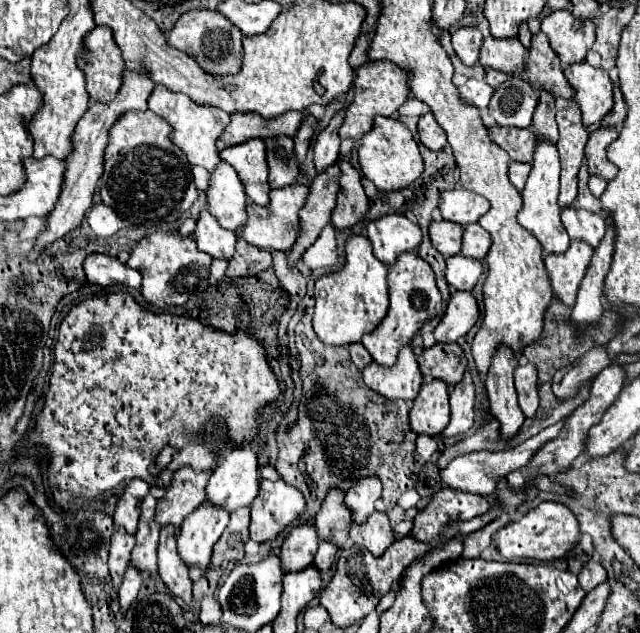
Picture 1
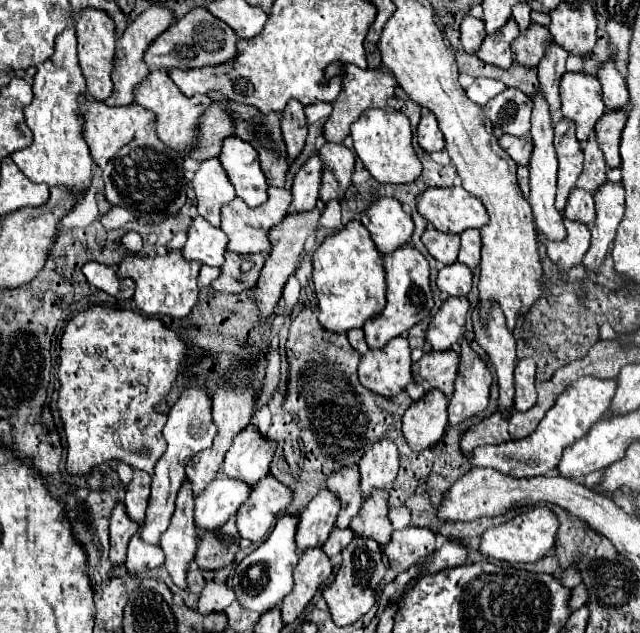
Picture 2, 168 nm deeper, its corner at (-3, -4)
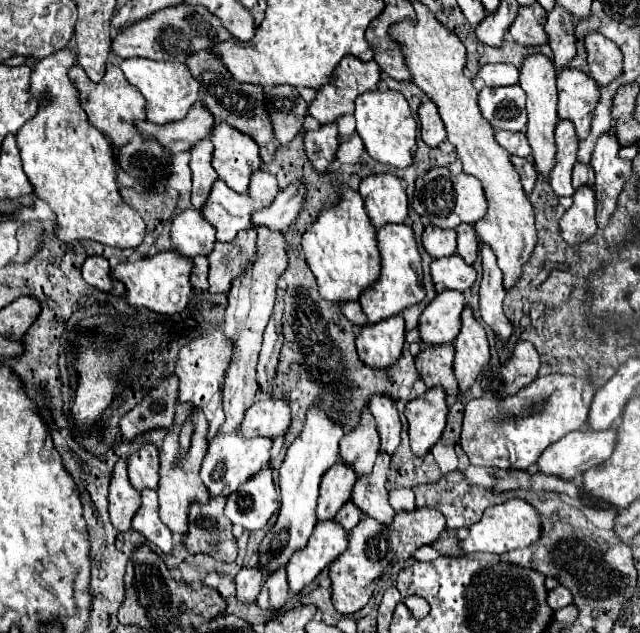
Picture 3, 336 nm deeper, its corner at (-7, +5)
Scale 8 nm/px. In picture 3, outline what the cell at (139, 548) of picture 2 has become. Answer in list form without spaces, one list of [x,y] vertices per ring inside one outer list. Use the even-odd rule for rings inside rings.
[[[143,490],[141,492],[141,508],[137,510],[131,528],[145,536],[147,542],[155,544],[163,554],[169,554],[173,550],[171,532],[163,522],[159,520],[159,500],[155,490]]]

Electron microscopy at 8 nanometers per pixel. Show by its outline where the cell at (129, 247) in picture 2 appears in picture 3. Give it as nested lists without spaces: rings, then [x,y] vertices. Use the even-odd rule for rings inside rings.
[[[67,46],[35,64],[31,76],[31,94],[39,102],[39,110],[27,126],[17,132],[17,146],[21,150],[23,170],[29,182],[35,188],[35,194],[45,200],[51,210],[57,214],[57,236],[65,242],[73,242],[77,238],[97,240],[105,246],[115,248],[137,248],[145,238],[145,222],[139,212],[123,202],[115,182],[113,168],[113,148],[111,142],[89,122],[85,110],[79,104],[79,92],[69,80],[69,70],[77,64],[77,50]]]

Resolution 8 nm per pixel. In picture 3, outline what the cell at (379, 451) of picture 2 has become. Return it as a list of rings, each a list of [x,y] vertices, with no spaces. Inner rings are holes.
[[[375,396],[369,402],[369,410],[377,424],[377,432],[381,438],[381,450],[387,454],[395,454],[395,450],[401,444],[401,422],[395,410],[395,404],[387,396]]]

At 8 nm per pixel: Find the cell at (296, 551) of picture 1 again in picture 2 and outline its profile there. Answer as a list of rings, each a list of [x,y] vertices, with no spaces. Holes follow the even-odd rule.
[[[329,489],[319,491],[309,501],[309,505],[299,515],[299,525],[295,535],[299,553],[303,553],[309,547],[321,547],[327,541],[331,529],[335,527],[339,509],[341,509],[341,501]]]

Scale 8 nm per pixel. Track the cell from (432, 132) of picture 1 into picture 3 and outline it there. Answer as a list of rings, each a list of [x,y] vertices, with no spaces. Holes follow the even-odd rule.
[[[425,98],[421,108],[419,108],[419,122],[421,122],[421,138],[427,146],[435,148],[447,140],[443,120],[437,112],[437,106],[429,98]]]

